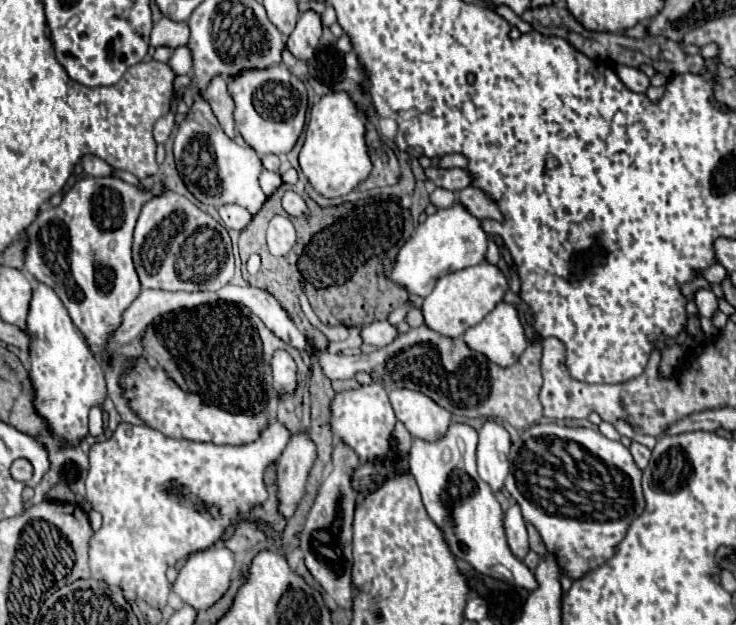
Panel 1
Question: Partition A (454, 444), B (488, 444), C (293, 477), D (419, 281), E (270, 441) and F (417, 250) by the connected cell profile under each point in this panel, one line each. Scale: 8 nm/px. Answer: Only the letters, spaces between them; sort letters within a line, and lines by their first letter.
A
B
C
D F
E

